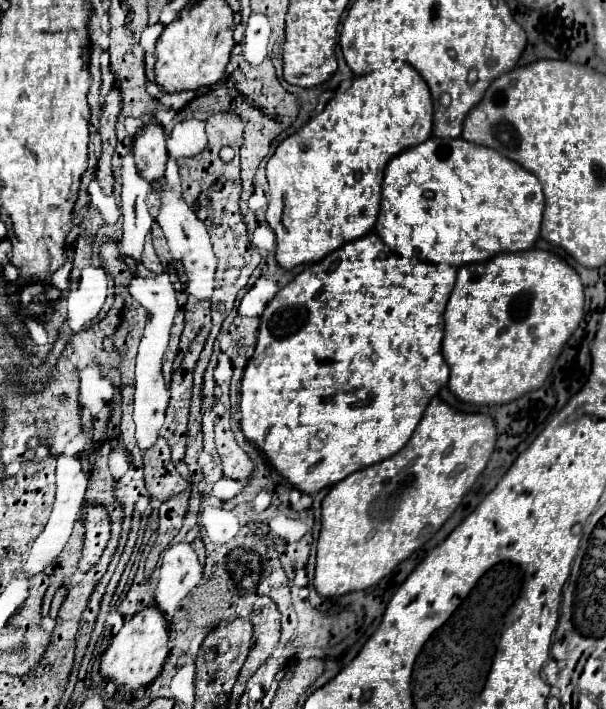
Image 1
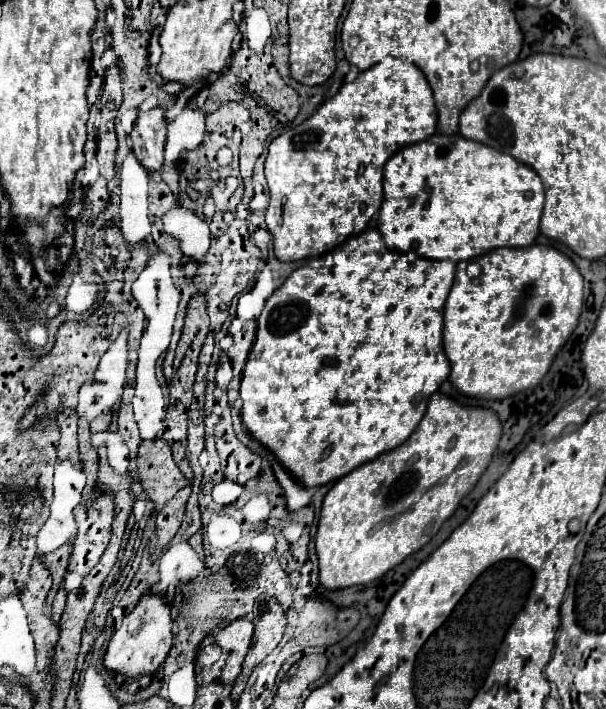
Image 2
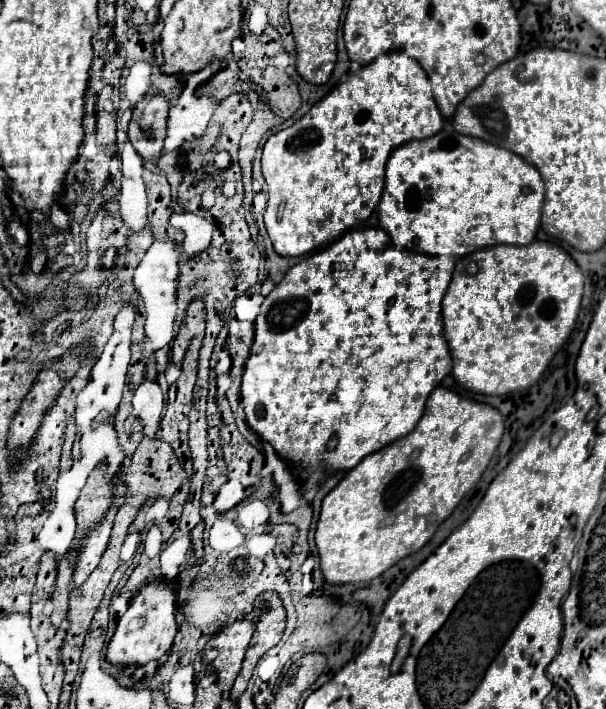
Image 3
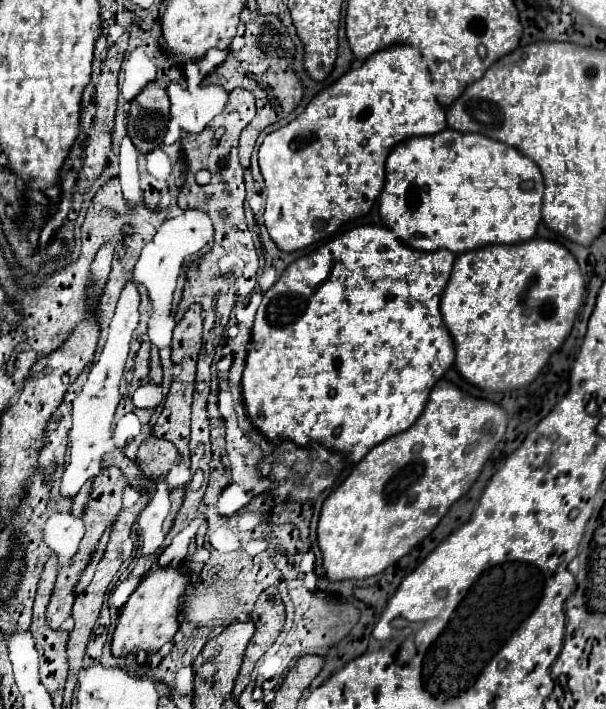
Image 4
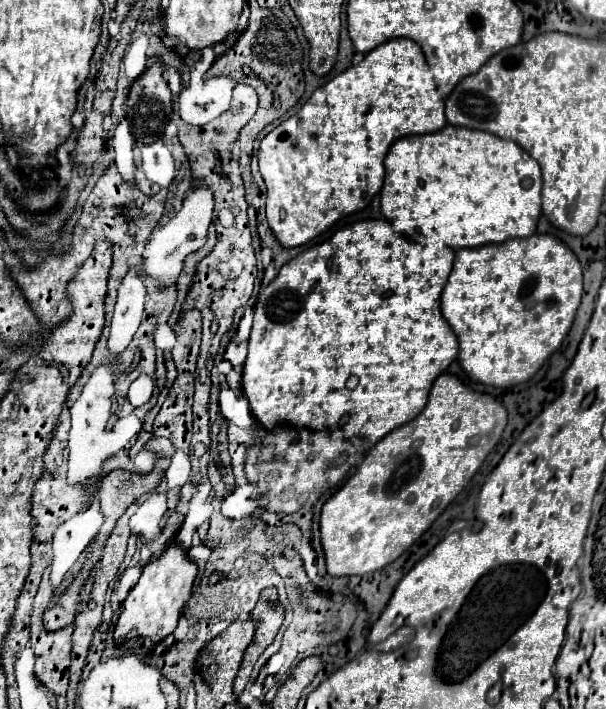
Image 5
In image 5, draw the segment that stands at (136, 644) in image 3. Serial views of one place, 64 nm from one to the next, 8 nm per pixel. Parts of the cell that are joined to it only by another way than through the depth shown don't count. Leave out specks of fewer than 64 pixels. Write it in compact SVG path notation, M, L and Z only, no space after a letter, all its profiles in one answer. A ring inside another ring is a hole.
M176 540L168 542L164 554L160 554L158 558L152 558L142 568L138 584L126 596L126 600L122 604L122 614L120 614L116 630L114 630L114 642L122 644L134 636L140 636L140 638L150 638L156 644L164 636L172 634L178 624L178 618L182 616L186 602L192 596L192 586L194 586L196 574L198 574L198 568L192 560L188 560L184 548L180 548L180 544L176 544Z

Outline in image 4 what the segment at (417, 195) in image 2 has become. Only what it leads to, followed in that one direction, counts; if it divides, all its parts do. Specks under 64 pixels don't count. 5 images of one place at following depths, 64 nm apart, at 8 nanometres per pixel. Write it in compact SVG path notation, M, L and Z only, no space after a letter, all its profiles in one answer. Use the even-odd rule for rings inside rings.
M446 128L432 136L414 136L394 146L386 160L386 184L380 194L380 216L388 228L410 248L448 248L454 254L486 244L514 244L534 238L542 218L542 174L536 162L484 134Z

